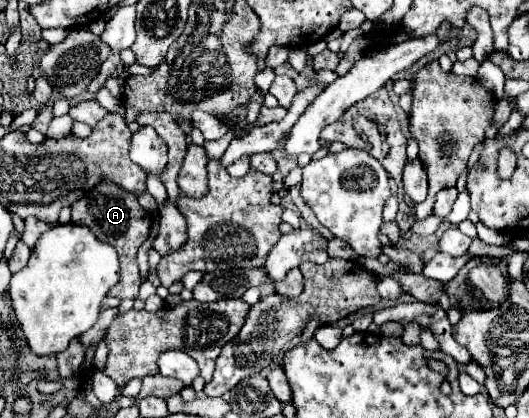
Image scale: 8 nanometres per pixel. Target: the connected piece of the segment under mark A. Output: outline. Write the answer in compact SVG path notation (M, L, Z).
M102 181L98 187L94 187L88 195L78 199L72 205L72 221L76 225L86 225L100 241L110 243L118 251L120 259L120 281L110 289L110 297L116 299L136 299L140 289L140 273L136 263L136 253L142 247L142 243L148 239L152 229L152 215L142 209L138 203L138 197L132 193L126 193L118 185L110 181Z

